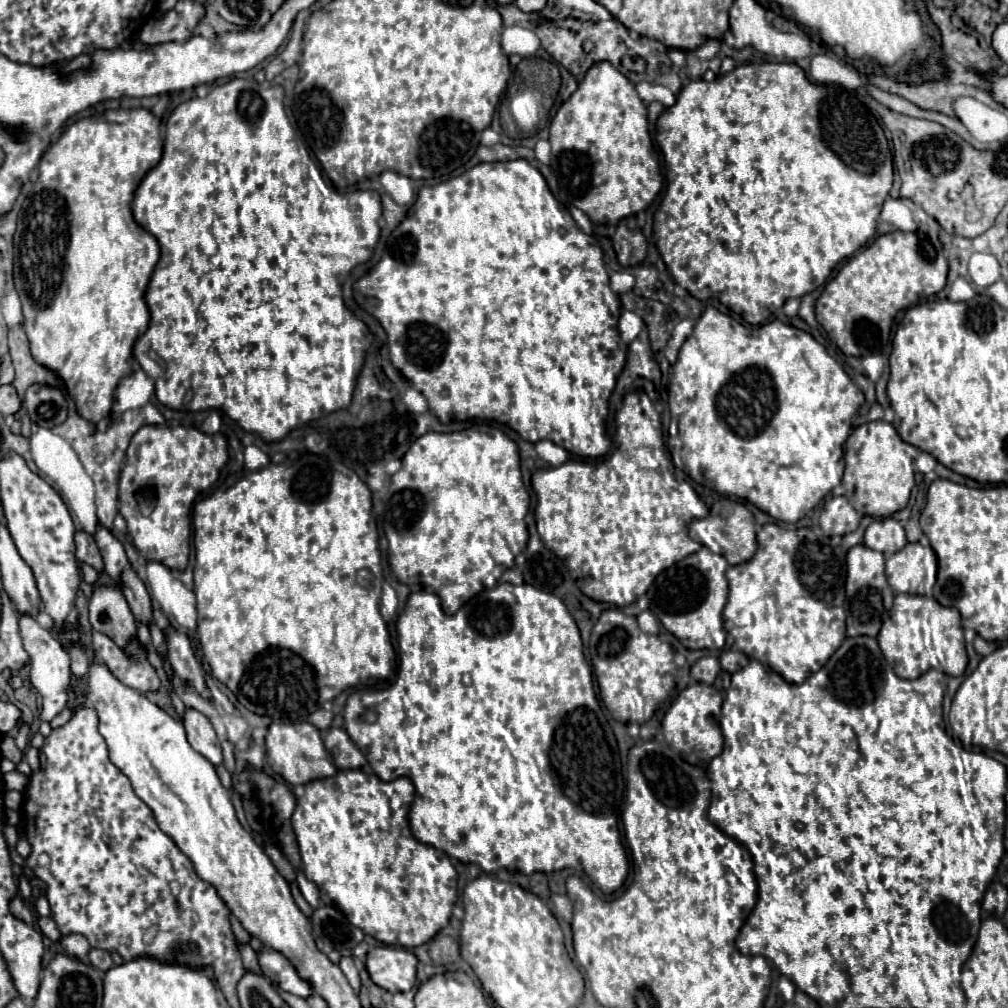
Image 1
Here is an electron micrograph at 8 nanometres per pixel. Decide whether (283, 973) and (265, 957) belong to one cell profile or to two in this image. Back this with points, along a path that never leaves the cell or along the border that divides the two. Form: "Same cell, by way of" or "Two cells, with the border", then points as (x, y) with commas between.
Same cell, by way of (287, 967)

